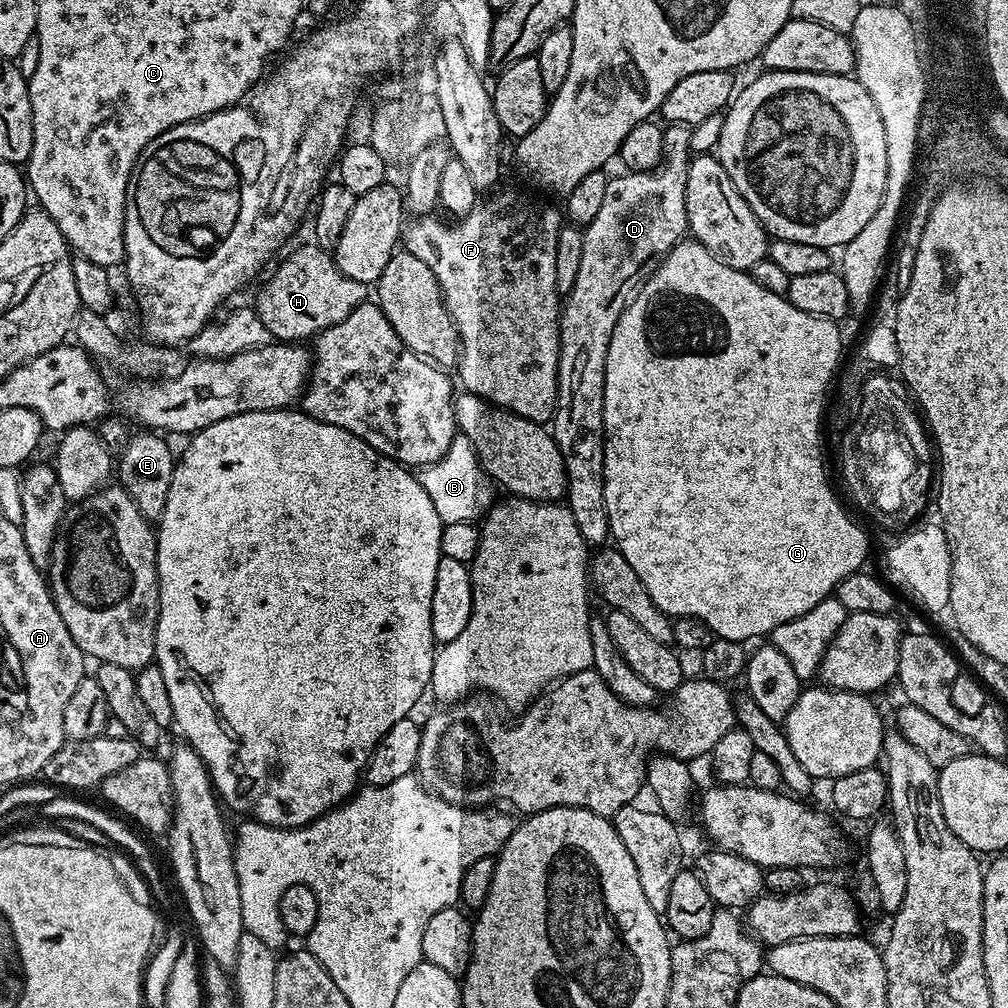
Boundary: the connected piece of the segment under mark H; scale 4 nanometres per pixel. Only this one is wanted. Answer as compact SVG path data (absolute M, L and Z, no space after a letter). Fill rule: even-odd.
M307 242L296 248L276 268L276 273L264 284L256 296L254 307L262 326L270 330L273 338L280 342L304 342L314 338L322 330L342 322L360 304L365 303L366 286L346 278L338 270L335 259L325 249Z

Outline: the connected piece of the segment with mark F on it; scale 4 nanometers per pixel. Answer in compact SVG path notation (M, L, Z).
M500 192L492 196L488 201L477 203L465 216L459 217L456 224L447 224L439 220L436 214L418 216L407 221L402 232L403 251L414 254L414 258L422 258L430 270L434 270L434 278L440 287L440 293L444 299L446 310L454 322L454 326L460 335L460 363L458 373L463 391L472 392L475 396L481 396L489 400L498 408L509 408L514 414L522 418L534 421L535 424L547 425L556 413L556 387L558 386L558 374L560 373L560 313L562 311L562 296L556 290L556 275L554 274L554 250L558 246L558 234L562 227L562 212L552 204L539 204L528 196L519 196L516 192Z

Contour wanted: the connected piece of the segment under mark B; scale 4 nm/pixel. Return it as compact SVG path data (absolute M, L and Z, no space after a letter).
M457 435L450 450L446 450L446 454L438 458L438 462L423 465L419 469L418 479L426 494L430 494L430 502L434 502L434 510L438 510L444 524L479 521L487 516L494 503L493 481L482 474L480 459L476 457L470 438L465 436Z

